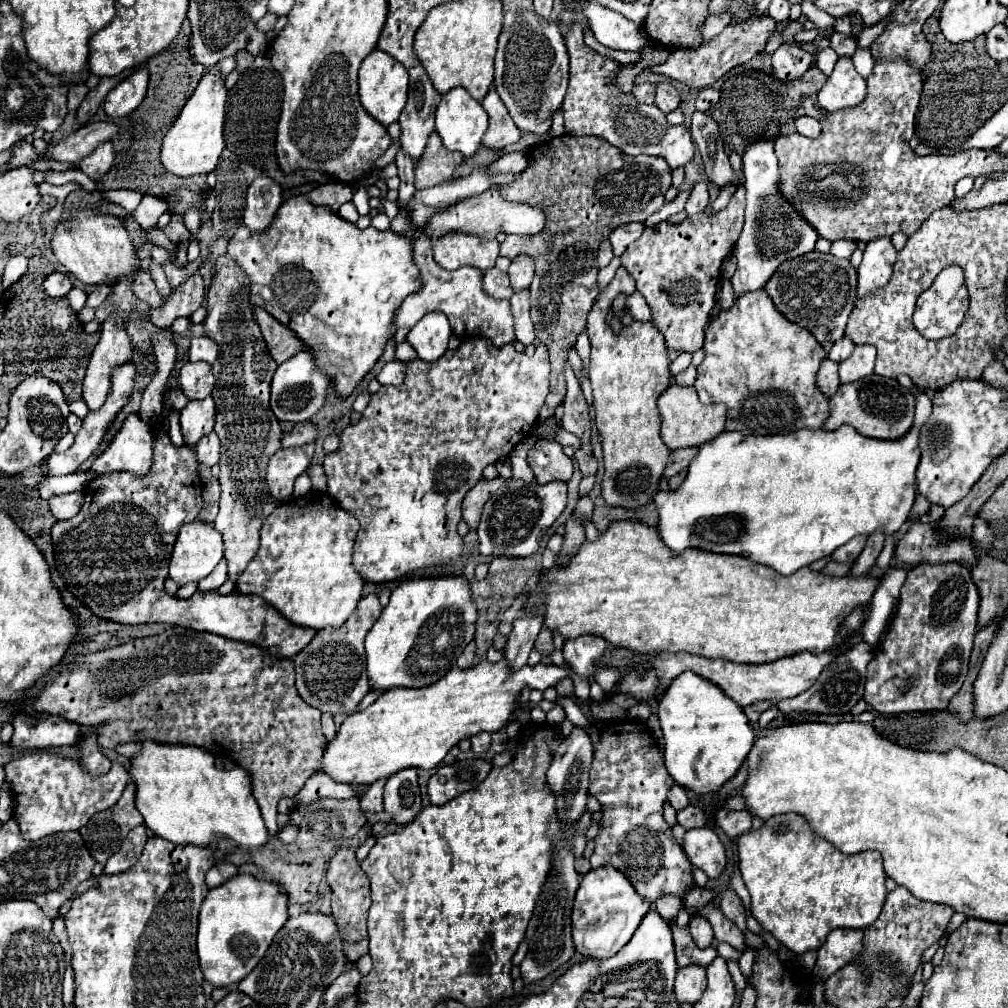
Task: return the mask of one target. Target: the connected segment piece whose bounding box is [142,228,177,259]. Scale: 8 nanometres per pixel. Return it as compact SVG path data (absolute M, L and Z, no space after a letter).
M152 228L152 230L148 230L148 232L142 232L142 240L146 242L152 242L154 246L160 246L160 248L167 249L175 259L177 254L175 253L176 244L172 244L168 238L166 238L166 234L162 232L162 230L158 230L158 228Z

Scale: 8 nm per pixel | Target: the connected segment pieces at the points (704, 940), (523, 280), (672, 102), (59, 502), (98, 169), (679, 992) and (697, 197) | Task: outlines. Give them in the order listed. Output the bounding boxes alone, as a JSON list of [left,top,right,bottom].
[[690,916,712,948],[508,254,534,292],[656,82,680,114],[48,492,84,520],[78,142,114,180],[674,966,706,1004],[686,182,710,216]]

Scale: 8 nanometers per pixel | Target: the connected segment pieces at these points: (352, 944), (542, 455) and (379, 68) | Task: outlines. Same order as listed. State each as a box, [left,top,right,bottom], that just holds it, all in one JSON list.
[[328,846,370,962],[528,438,574,484],[358,50,408,126]]

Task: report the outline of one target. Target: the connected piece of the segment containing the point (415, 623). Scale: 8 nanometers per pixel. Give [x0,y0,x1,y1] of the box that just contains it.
[366,574,478,688]

